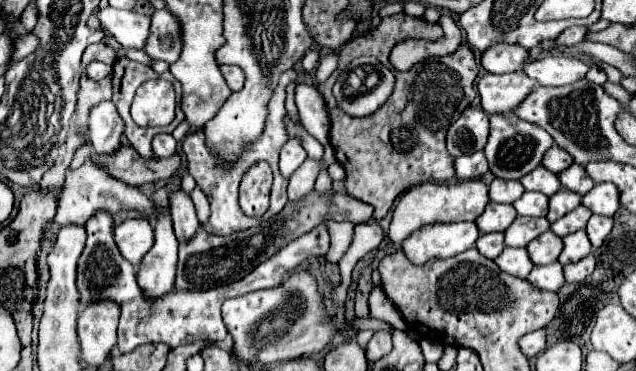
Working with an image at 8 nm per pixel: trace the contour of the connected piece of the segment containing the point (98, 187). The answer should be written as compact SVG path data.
M87 160L79 170L67 174L63 192L59 196L59 208L57 208L57 216L55 216L53 224L55 224L55 228L63 226L63 224L85 226L87 220L99 210L105 210L111 216L119 216L123 212L137 212L141 216L147 216L149 220L153 220L155 212L157 212L153 200L149 200L145 194L141 194L141 190L137 186L121 184L119 180L105 176L105 172L101 172L101 168L97 168L91 160Z

